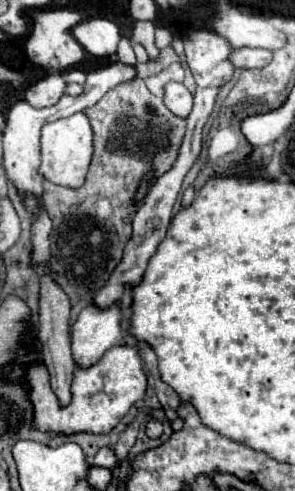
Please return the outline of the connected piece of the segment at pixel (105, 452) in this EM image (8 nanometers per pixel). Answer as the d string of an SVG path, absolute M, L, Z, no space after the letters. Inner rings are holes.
M107 447L99 449L99 453L95 455L95 461L93 461L93 465L97 465L97 467L107 467L107 469L113 469L115 463L117 463L117 457L115 457L115 453L113 453L111 449L107 449Z

